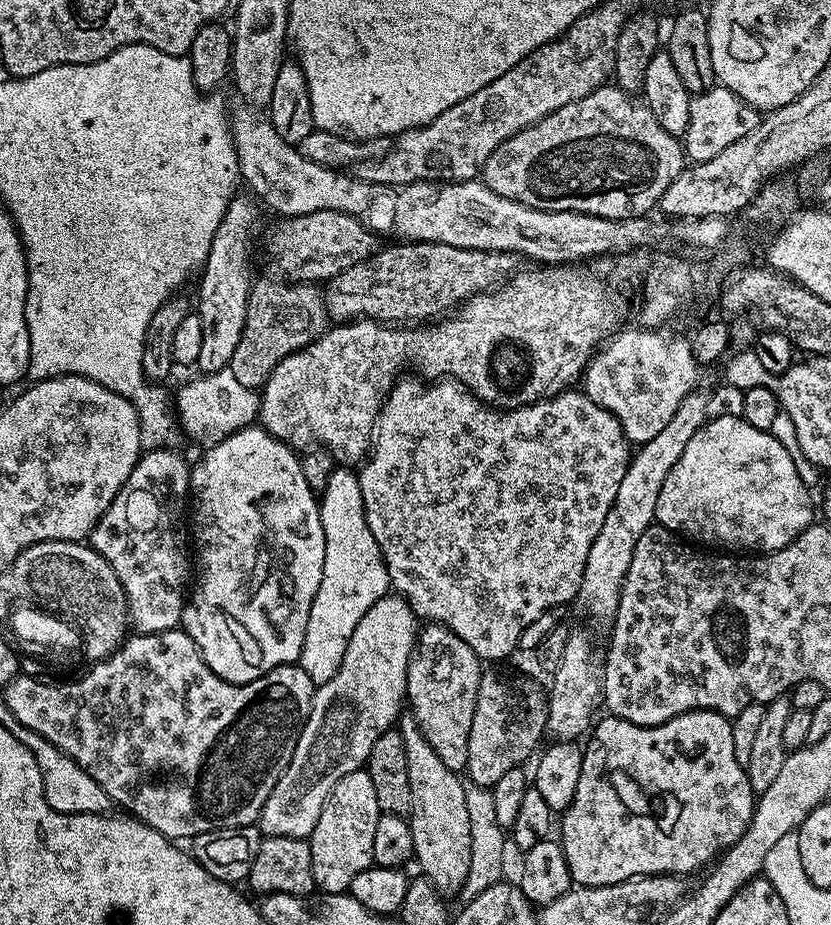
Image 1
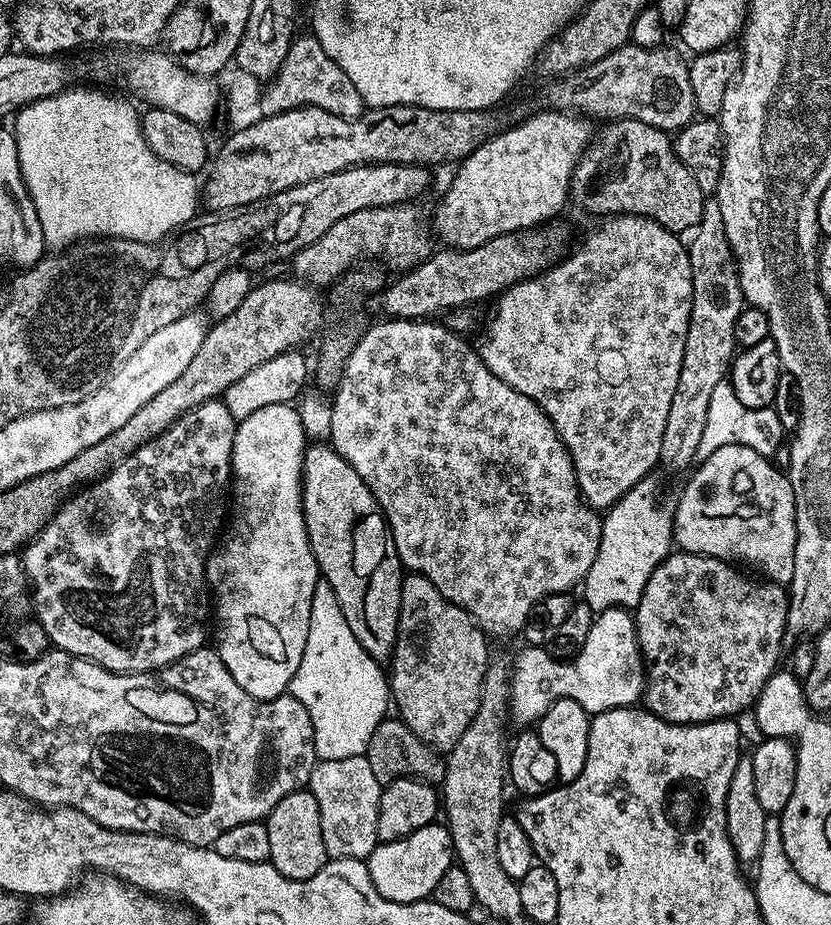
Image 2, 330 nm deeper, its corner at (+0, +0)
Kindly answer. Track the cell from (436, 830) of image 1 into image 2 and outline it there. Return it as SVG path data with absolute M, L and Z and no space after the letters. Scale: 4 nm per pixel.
M312 442L304 450L302 499L306 534L322 579L334 590L338 606L342 606L342 614L346 614L346 623L354 630L354 636L375 660L387 661L396 646L396 627L400 624L402 565L376 493L331 443Z

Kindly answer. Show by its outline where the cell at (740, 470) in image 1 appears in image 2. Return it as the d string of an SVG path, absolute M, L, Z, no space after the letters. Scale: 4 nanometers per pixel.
M737 444L726 446L703 461L700 469L689 478L684 493L675 501L674 536L679 547L740 566L749 564L761 572L759 575L765 581L781 586L791 585L796 545L796 495L787 475L781 469L779 472L772 463L769 457Z

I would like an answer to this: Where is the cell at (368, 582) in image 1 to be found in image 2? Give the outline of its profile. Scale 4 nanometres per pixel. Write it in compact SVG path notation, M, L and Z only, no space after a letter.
M322 578L314 586L314 598L310 602L310 634L306 634L306 650L302 650L302 662L288 684L288 692L306 708L312 723L312 741L320 760L337 760L362 756L367 753L368 743L378 726L389 715L390 680L382 669L381 661L375 660L354 636L354 630L346 623L346 614L338 606L334 590Z

